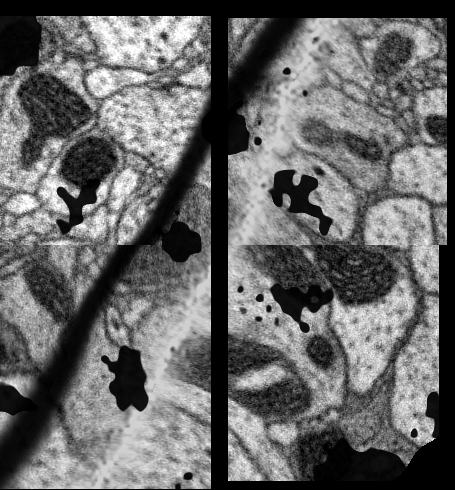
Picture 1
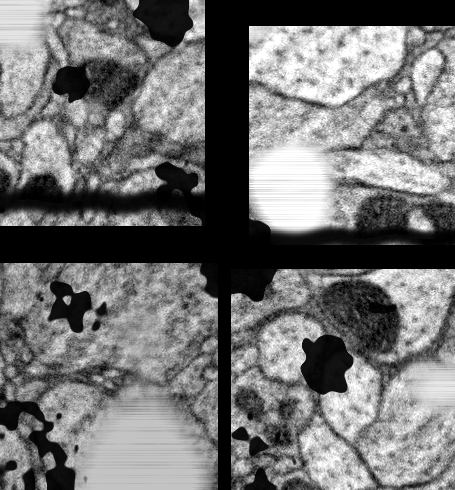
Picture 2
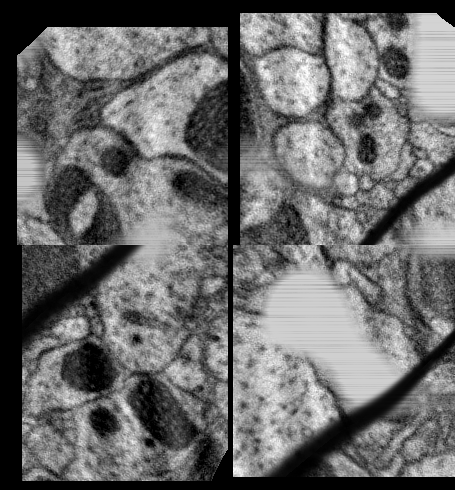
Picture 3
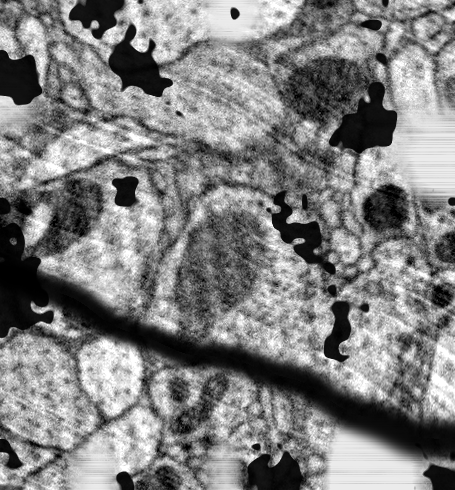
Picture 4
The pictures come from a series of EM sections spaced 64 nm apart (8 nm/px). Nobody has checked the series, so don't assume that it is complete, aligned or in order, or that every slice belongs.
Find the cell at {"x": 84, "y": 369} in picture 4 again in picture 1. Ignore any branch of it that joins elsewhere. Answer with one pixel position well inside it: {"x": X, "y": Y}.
{"x": 398, "y": 235}

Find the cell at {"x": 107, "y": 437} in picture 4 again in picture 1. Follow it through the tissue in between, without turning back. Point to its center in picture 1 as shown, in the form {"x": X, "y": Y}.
{"x": 437, "y": 172}

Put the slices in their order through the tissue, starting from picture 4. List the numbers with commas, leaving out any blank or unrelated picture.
4, 2, 3, 1

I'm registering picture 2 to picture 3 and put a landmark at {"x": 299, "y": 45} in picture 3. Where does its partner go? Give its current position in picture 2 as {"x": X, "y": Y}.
{"x": 364, "y": 428}

